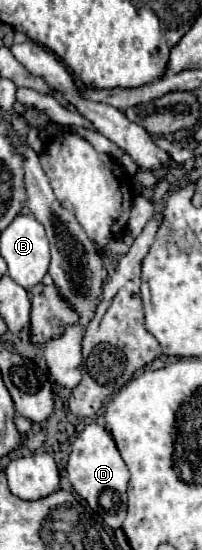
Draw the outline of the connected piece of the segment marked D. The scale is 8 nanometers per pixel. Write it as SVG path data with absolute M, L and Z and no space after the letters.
M88 424L78 434L78 438L72 442L66 472L74 490L90 504L94 512L102 516L104 524L108 524L112 530L120 528L126 518L126 486L130 474L112 436L102 424Z

